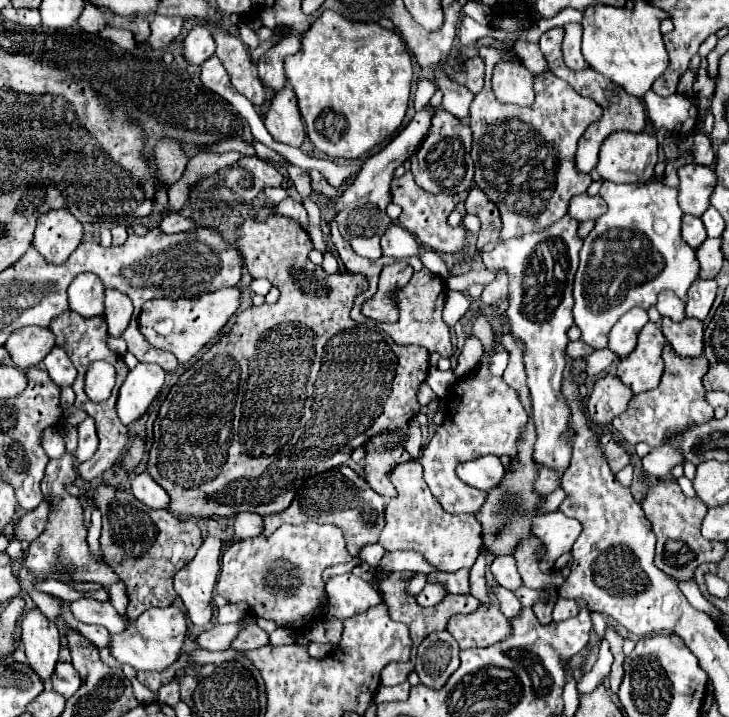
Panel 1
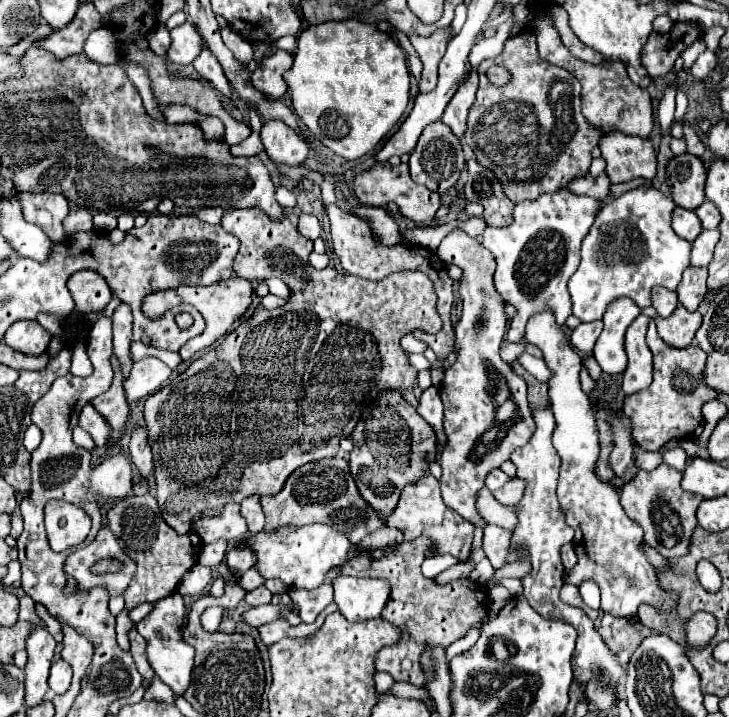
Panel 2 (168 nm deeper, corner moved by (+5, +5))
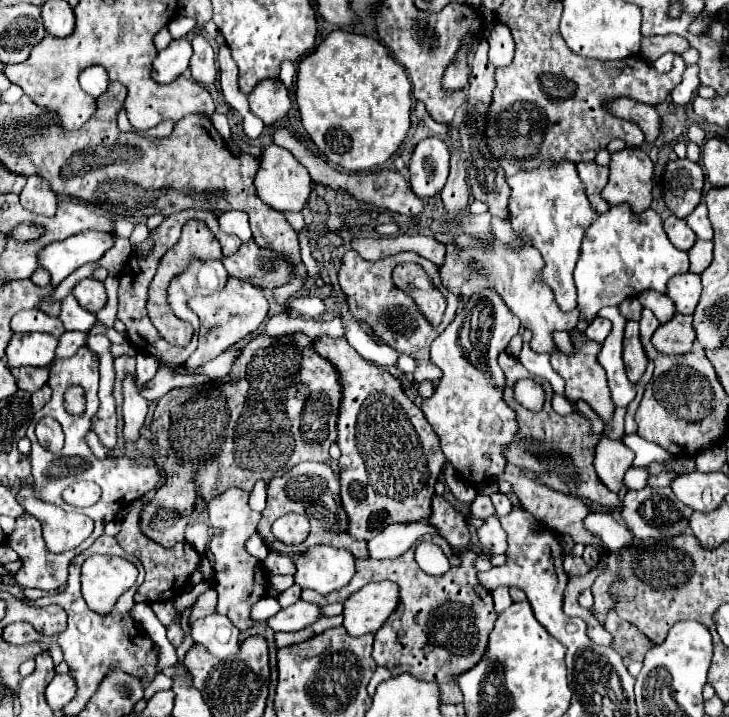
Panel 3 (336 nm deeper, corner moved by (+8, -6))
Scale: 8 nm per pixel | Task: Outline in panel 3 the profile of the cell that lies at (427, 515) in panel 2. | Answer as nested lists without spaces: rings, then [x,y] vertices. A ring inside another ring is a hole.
[[[434,497],[432,499],[432,517],[428,519],[430,525],[438,527],[440,535],[456,549],[464,551],[470,543],[470,533],[468,525],[462,517],[460,511],[456,511],[444,497]]]

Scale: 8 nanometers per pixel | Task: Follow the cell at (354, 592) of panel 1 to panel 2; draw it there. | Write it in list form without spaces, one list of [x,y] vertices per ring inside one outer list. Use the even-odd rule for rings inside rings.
[[[337,576],[333,580],[333,602],[349,622],[361,622],[377,618],[387,604],[389,584],[387,580],[375,578],[353,578]]]

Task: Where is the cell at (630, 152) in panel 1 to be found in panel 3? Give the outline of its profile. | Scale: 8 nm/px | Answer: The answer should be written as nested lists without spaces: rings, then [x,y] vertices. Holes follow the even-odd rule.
[[[626,147],[612,153],[610,179],[600,197],[608,205],[630,205],[640,215],[652,203],[652,171],[654,163],[640,147]]]

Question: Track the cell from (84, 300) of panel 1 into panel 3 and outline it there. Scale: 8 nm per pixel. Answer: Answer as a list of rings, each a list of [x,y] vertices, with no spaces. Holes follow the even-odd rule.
[[[82,279],[74,289],[72,289],[74,297],[78,299],[78,303],[92,311],[92,313],[98,313],[104,305],[106,305],[106,289],[104,289],[104,283],[102,281],[96,281],[96,279]]]

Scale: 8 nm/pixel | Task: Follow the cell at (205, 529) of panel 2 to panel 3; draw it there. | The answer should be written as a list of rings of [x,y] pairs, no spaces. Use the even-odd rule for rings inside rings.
[[[230,487],[224,493],[218,493],[208,501],[208,515],[210,515],[210,525],[222,529],[222,535],[216,537],[212,535],[210,539],[210,551],[214,555],[214,579],[216,579],[216,593],[218,593],[218,603],[216,603],[216,613],[226,615],[242,633],[248,631],[254,625],[254,619],[250,617],[250,607],[260,601],[262,597],[268,595],[266,585],[268,585],[268,575],[258,559],[252,559],[252,555],[246,553],[244,541],[248,535],[256,533],[260,513],[252,511],[248,505],[250,493],[238,487]]]

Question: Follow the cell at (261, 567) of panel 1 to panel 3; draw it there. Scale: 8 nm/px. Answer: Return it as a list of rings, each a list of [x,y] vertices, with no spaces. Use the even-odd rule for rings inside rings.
[[[310,547],[296,561],[296,583],[302,589],[314,589],[318,593],[332,593],[350,583],[356,573],[356,559],[346,549],[334,547]]]

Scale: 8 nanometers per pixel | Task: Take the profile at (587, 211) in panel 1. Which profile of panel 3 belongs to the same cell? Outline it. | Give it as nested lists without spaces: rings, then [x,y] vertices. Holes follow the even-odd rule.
[[[588,161],[588,163],[580,163],[576,165],[578,167],[578,173],[580,173],[580,179],[584,181],[586,185],[586,193],[592,195],[592,193],[600,193],[604,189],[604,185],[608,183],[608,167],[602,167],[598,165],[596,161]]]

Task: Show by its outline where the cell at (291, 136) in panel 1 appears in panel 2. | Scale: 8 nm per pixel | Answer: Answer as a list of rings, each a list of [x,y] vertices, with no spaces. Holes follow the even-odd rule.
[[[267,120],[261,128],[261,142],[271,160],[299,166],[305,162],[309,146],[307,142],[295,132],[295,128],[287,128],[283,120]]]

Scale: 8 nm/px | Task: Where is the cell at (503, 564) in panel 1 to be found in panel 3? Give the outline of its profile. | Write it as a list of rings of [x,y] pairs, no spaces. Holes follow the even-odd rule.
[[[496,515],[484,519],[482,527],[478,529],[478,539],[482,543],[482,547],[492,553],[492,555],[500,555],[500,553],[506,553],[508,549],[508,543],[506,543],[506,533],[500,525],[500,519]]]

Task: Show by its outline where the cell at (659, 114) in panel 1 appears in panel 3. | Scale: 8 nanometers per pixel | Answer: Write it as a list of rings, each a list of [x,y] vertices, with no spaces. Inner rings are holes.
[[[688,65],[686,71],[684,71],[684,81],[680,81],[680,85],[674,87],[672,91],[672,101],[676,105],[688,105],[696,93],[700,85],[700,79],[698,79],[698,65]]]

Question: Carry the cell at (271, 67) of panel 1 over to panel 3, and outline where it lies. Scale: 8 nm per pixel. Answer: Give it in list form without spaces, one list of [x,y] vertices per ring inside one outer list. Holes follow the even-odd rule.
[[[274,79],[262,81],[260,87],[256,87],[248,95],[248,101],[250,101],[250,111],[256,117],[260,117],[266,127],[280,125],[288,117],[288,111],[292,107],[284,83]]]

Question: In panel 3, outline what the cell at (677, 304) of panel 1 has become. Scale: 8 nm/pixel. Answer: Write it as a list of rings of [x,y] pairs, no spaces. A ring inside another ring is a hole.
[[[644,291],[644,293],[638,295],[638,299],[640,299],[640,303],[642,303],[644,307],[652,309],[652,313],[656,315],[656,319],[658,319],[660,323],[666,323],[666,321],[672,319],[672,315],[676,313],[674,303],[672,303],[666,295],[660,295],[660,293],[656,293],[656,291]]]

